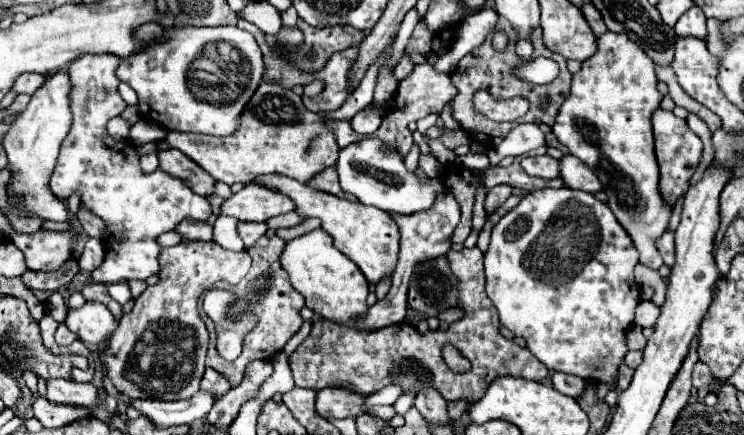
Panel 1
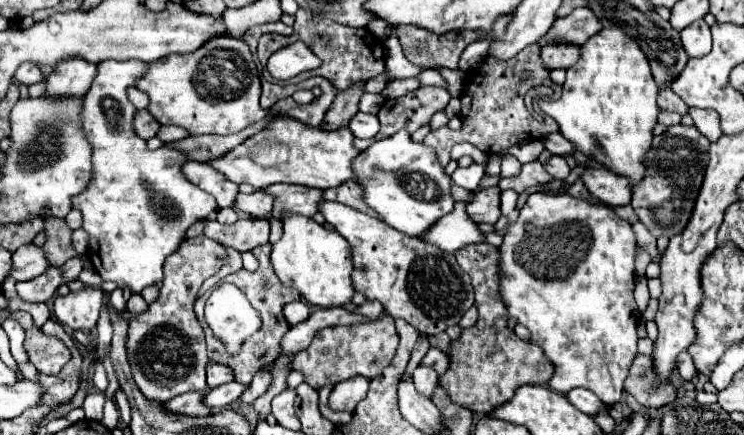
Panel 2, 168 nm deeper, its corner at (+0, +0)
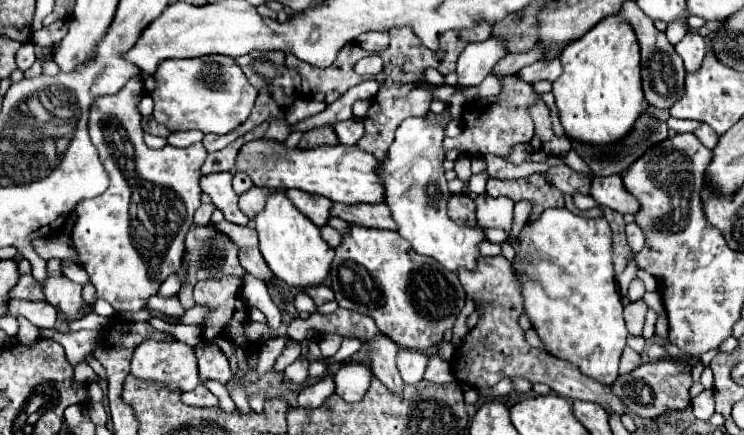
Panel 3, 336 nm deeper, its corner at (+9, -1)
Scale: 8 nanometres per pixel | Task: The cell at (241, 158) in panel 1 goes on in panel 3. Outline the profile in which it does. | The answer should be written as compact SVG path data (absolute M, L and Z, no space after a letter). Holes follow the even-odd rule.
M266 138L246 142L236 156L236 172L246 172L254 186L268 188L298 188L310 194L326 196L334 202L382 202L384 190L376 178L376 158L358 146L314 146L308 150L286 148L284 142L272 142Z

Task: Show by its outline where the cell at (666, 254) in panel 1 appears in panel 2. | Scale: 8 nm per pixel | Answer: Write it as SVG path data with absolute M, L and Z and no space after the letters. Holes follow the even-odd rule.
M637 221L635 225L633 225L633 233L635 233L635 237L637 237L637 243L639 243L639 247L641 249L645 249L651 257L655 257L657 255L657 245L655 245L655 237L645 229L645 225L641 223L641 221Z

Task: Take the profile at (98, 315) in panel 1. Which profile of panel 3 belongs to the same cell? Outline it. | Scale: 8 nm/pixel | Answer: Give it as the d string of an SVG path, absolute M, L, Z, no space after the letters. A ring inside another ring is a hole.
M58 258L48 260L48 280L44 284L46 302L50 302L56 310L60 310L68 320L82 318L84 300L82 300L82 286L74 284L60 272L62 262Z

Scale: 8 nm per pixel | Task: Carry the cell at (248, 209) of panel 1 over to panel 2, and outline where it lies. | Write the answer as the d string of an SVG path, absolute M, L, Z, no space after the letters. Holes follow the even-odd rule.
M271 185L267 187L267 193L275 197L275 207L273 213L279 219L281 211L291 211L291 213L301 213L307 217L313 217L319 211L319 203L323 201L321 189L311 189L303 185Z

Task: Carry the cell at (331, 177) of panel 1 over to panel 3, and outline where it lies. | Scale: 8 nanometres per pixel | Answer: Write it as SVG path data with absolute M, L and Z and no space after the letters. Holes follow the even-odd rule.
M332 202L332 216L338 216L350 224L398 230L396 222L390 216L388 206L382 202L380 204L356 204L356 206L344 206L338 202Z

